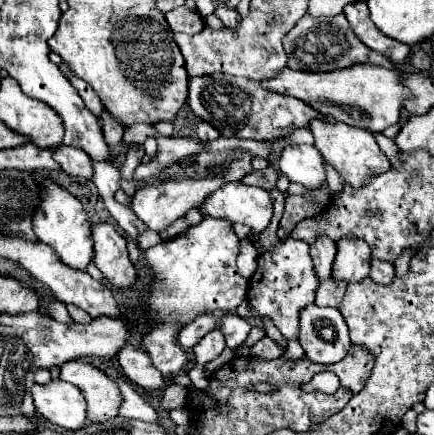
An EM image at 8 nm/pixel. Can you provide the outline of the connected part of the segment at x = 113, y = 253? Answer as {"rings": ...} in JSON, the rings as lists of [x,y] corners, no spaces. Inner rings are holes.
{"rings":[[[111,224],[93,226],[95,264],[117,290],[131,288],[137,278],[125,244],[125,238]]]}

